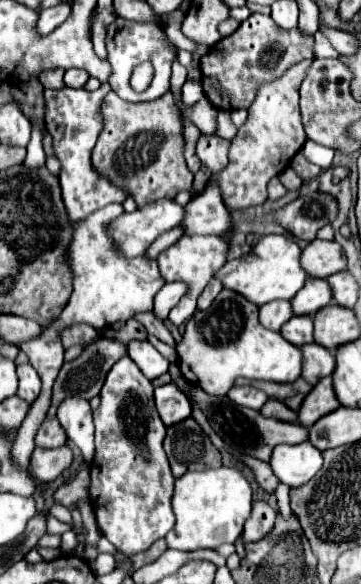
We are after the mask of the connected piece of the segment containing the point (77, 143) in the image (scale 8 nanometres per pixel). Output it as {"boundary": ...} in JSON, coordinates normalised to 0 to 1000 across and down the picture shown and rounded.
{"boundary":[[[280,142],[280,149],[263,159],[247,159],[235,152],[163,152],[141,156],[125,152],[125,173],[130,173],[130,221],[147,231],[147,248],[152,262],[169,276],[169,327],[175,327],[175,344],[186,354],[186,365],[197,378],[224,378],[263,358],[280,358],[302,348],[341,348],[357,330],[352,324],[335,324],[313,317],[302,307],[291,307],[280,296],[258,289],[252,279],[252,259],[269,245],[269,235],[280,228],[280,200],[274,200],[274,183],[285,166],[307,156],[296,142]]]}

